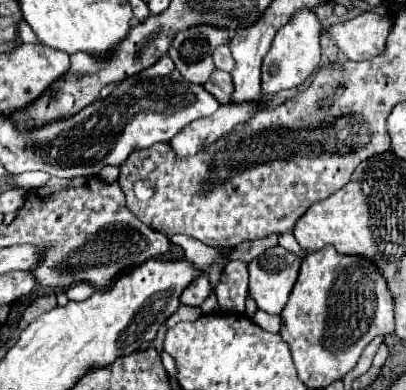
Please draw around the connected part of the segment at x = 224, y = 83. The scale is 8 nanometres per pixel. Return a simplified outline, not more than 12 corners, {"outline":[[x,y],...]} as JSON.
{"outline":[[214,71],[204,83],[222,105],[230,101],[232,77]]}

